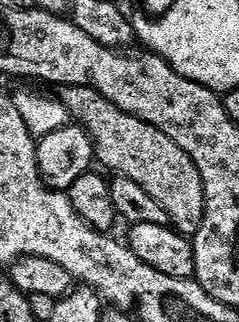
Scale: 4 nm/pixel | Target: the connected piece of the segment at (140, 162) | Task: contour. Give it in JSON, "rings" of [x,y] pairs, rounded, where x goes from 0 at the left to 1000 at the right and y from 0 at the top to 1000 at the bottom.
{"rings":[[[297,267],[251,276],[247,307],[293,363],[335,385],[389,435],[389,481],[427,525],[460,522],[460,537],[548,553],[565,578],[598,578],[682,652],[699,652],[711,699],[757,730],[820,733],[849,702],[858,674],[858,581],[849,553],[799,503],[799,491],[682,404],[498,342],[431,292],[368,267]]]}

